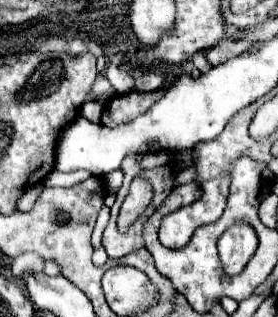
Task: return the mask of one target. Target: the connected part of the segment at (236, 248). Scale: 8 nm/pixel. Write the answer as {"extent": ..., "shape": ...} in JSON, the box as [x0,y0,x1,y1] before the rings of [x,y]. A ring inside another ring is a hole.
{"extent":[219,222,257,274],"shape":[[[243,222],[231,226],[219,238],[219,258],[227,274],[239,274],[257,250],[255,230]]]}

